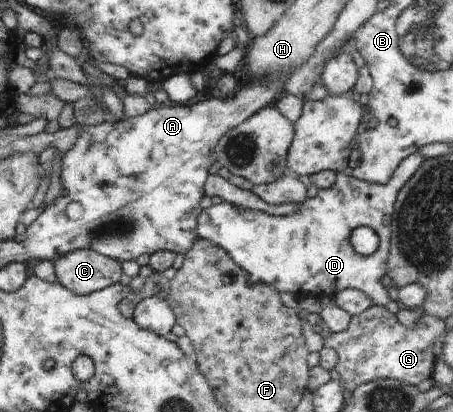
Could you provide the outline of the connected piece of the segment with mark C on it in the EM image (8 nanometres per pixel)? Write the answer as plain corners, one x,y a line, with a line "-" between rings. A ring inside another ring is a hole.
81,249
53,262
57,282
72,293
85,296
120,281
121,262
93,249

